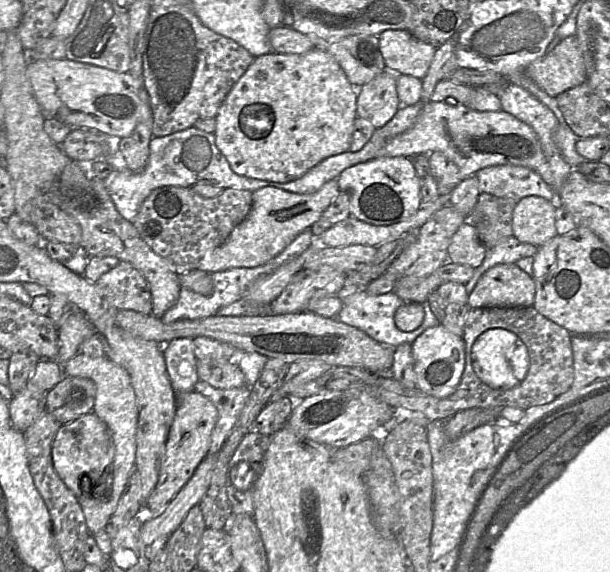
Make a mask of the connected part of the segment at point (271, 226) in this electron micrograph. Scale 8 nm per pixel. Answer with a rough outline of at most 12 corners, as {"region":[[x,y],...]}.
{"region":[[340,189],[252,192],[248,216],[195,269],[256,268],[311,229]]}

